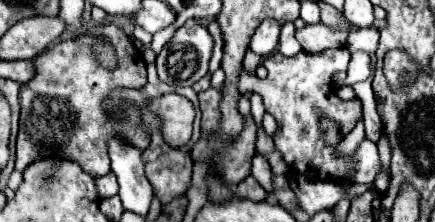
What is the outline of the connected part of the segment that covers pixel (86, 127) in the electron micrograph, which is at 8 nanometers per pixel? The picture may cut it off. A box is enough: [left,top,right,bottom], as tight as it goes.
[16,24,150,176]

